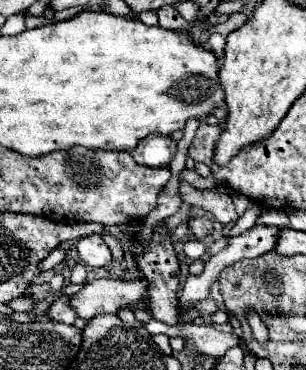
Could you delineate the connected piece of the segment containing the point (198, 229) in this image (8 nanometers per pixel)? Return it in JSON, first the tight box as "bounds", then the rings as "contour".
{"bounds":[188,217,214,241],"contour":[[[194,217],[194,219],[188,221],[188,227],[190,227],[192,235],[202,241],[206,235],[210,235],[210,231],[214,227],[214,221],[208,219],[208,217]]]}

